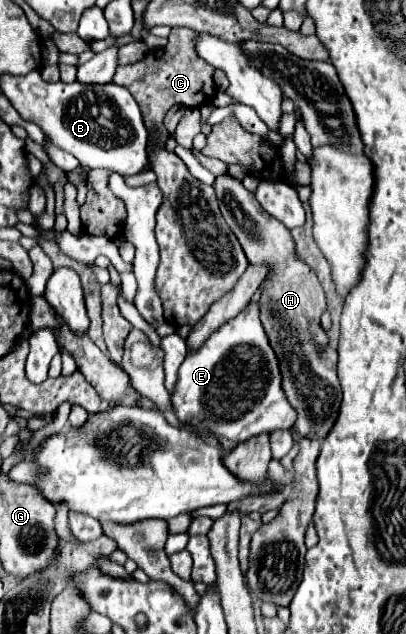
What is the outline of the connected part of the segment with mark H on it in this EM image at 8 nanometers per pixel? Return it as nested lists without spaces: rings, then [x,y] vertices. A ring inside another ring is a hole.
[[[221,174],[217,176],[213,188],[219,198],[221,214],[229,228],[235,232],[237,240],[241,242],[247,260],[251,264],[267,262],[271,266],[271,272],[275,272],[259,298],[261,322],[279,358],[285,394],[289,402],[297,408],[299,416],[295,426],[299,434],[317,434],[323,440],[329,428],[333,428],[341,404],[341,388],[337,378],[337,350],[327,348],[319,356],[307,332],[307,320],[319,320],[325,310],[323,288],[315,272],[311,272],[311,268],[295,256],[295,246],[289,230],[279,220],[261,210],[261,204],[255,200],[255,194],[249,192],[241,184],[241,180],[229,174]]]

